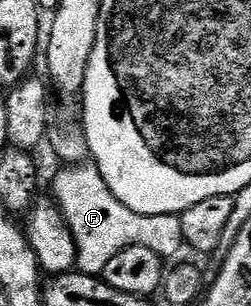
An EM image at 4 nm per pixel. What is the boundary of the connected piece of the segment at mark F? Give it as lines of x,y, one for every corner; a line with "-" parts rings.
93,162
65,166
53,180
52,195
62,210
67,228
73,234
76,269
87,276
102,275
114,254
129,246
143,246
164,260
182,249
183,235
178,215
139,215
129,210
109,190
104,176

